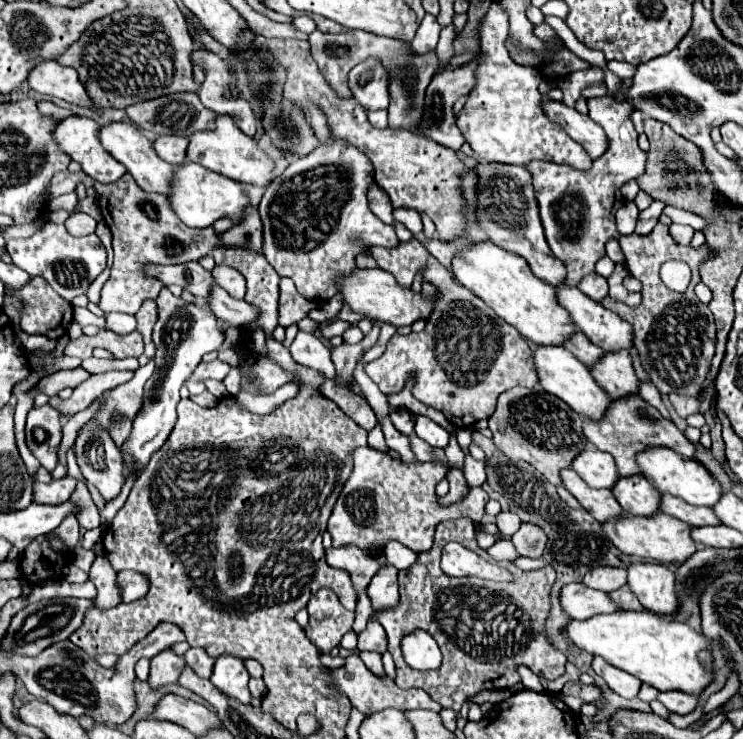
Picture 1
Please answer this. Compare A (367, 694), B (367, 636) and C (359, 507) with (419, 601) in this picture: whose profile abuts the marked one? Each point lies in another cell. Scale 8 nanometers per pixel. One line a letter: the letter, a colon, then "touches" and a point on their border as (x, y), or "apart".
A: touches (422, 690)
B: touches (385, 632)
C: touches (438, 525)

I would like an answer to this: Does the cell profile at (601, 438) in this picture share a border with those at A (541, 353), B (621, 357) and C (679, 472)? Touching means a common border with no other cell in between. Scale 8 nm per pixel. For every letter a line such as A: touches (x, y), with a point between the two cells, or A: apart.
A: touches (602, 417)
B: touches (625, 397)
C: touches (661, 447)

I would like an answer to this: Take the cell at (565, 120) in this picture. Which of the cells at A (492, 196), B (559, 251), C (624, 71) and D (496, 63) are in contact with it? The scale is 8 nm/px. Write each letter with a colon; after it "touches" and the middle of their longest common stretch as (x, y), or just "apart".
A: apart
B: touches (604, 132)
C: apart
D: touches (565, 132)

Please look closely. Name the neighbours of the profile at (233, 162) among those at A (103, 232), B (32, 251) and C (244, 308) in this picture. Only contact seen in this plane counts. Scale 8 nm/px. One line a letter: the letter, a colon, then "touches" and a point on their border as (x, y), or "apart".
A: apart
B: apart
C: apart

